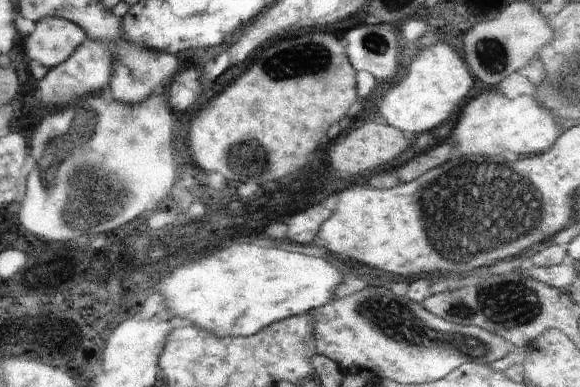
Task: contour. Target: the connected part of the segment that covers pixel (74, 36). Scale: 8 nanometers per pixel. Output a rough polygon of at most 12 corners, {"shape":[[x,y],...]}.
{"shape":[[43,17],[27,36],[25,55],[51,68],[87,38],[82,27]]}

